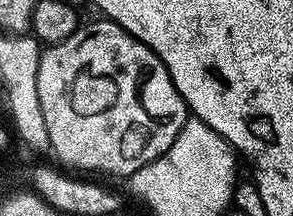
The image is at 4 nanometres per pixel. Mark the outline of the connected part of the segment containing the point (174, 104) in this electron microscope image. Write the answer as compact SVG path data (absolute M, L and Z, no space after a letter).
M104 17L98 18L98 20L98 23L89 23L86 27L85 24L78 26L77 32L71 37L67 37L67 41L54 43L42 50L41 60L38 63L39 103L42 105L43 119L46 121L47 137L49 138L52 154L57 154L67 166L74 167L74 172L98 171L101 175L125 175L125 177L131 177L139 169L143 169L143 165L155 161L173 144L175 137L181 132L185 124L187 108L179 89L175 89L175 85L171 81L163 61L150 47L143 45L134 35L128 35L118 23Z

